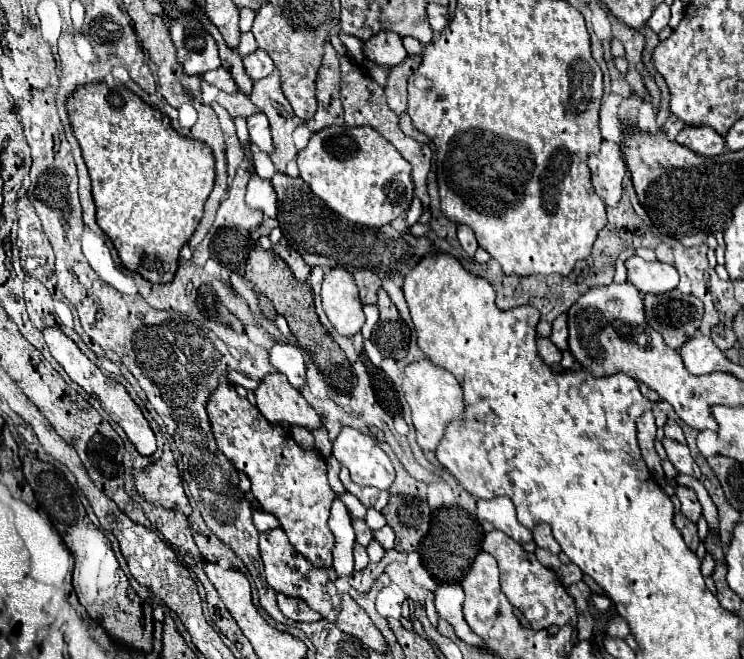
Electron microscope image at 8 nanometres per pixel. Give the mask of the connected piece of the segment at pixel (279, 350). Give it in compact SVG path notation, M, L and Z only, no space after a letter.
M274 344L270 348L270 364L282 372L294 388L302 388L306 384L306 364L302 352L292 344Z

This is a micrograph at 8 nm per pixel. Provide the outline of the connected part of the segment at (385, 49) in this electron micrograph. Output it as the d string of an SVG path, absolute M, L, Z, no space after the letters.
M380 30L376 36L366 40L362 52L370 62L382 66L396 66L406 58L402 38L390 30Z

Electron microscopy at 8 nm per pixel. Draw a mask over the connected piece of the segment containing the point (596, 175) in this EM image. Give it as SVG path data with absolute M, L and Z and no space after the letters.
M604 140L600 152L588 156L588 168L592 172L592 186L596 194L606 202L606 206L616 206L622 194L622 178L626 174L620 146Z

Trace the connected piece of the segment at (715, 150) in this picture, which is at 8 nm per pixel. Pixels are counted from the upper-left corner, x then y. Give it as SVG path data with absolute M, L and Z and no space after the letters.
M684 126L676 140L700 156L718 156L724 152L724 138L712 132L712 128Z

